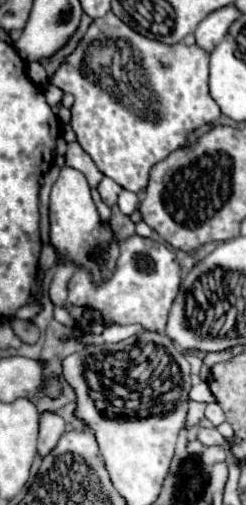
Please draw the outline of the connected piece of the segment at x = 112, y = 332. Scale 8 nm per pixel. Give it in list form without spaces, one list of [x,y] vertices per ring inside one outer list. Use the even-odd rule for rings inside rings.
[[[107,325],[101,334],[91,333],[83,335],[77,340],[79,344],[103,344],[118,343],[132,335],[139,335],[143,332],[140,325]]]

